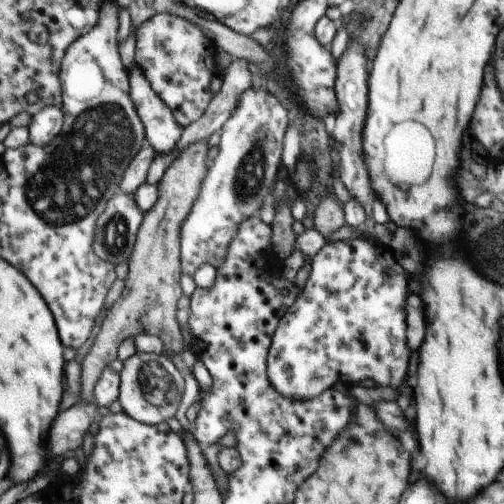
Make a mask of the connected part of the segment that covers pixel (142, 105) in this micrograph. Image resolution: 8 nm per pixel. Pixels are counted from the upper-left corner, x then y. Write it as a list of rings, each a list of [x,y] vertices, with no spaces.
[[[133,64],[131,70],[131,99],[140,120],[146,126],[146,137],[156,153],[170,152],[183,133],[172,111],[152,90],[143,70]]]

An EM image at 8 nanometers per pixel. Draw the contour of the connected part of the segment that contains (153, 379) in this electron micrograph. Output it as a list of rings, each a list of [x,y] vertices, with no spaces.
[[[137,352],[123,362],[119,401],[123,411],[144,424],[167,422],[176,414],[184,394],[184,378],[164,354]]]

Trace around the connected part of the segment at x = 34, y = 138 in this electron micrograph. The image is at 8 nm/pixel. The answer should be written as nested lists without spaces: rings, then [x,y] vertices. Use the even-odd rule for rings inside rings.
[[[49,106],[40,109],[40,112],[31,116],[29,142],[41,147],[52,143],[61,134],[65,118],[62,107]]]

